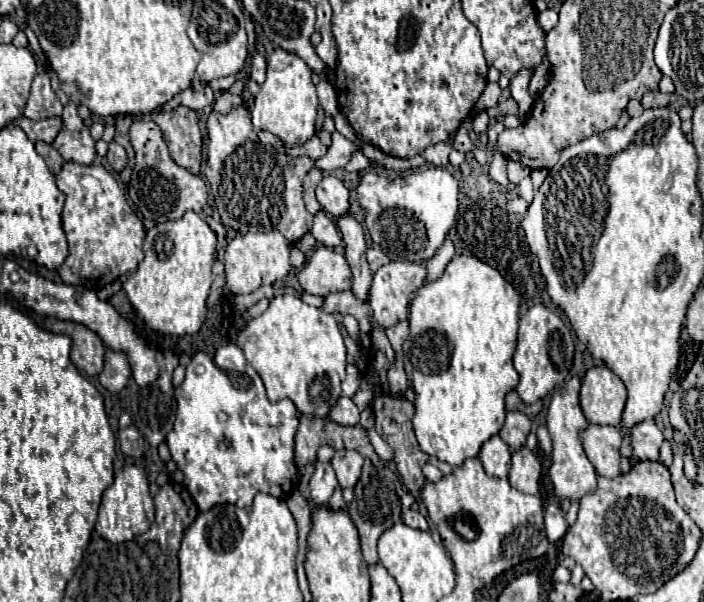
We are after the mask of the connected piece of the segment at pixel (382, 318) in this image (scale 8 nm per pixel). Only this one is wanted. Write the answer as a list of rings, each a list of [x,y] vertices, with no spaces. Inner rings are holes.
[[[399,260],[399,262],[389,262],[385,266],[381,266],[375,276],[373,276],[373,284],[371,284],[371,292],[369,292],[369,304],[373,310],[373,318],[375,324],[381,328],[391,328],[397,322],[405,320],[409,316],[409,302],[413,292],[419,290],[419,286],[425,282],[427,278],[427,268],[415,262],[407,262],[407,260]]]

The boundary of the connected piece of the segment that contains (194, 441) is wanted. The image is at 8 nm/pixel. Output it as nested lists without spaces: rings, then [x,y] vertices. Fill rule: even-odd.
[[[229,344],[221,350],[221,366],[203,352],[195,354],[187,366],[183,384],[175,388],[175,400],[177,416],[165,442],[177,468],[183,472],[183,484],[189,488],[201,512],[217,504],[249,508],[257,492],[285,500],[297,488],[299,470],[293,460],[293,438],[299,426],[299,412],[291,400],[279,400],[275,404],[267,400],[261,376],[247,362],[239,346]]]

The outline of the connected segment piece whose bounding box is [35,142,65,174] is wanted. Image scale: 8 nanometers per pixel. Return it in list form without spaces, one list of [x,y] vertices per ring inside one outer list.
[[[37,142],[35,148],[37,148],[37,152],[43,156],[43,160],[47,162],[49,170],[51,170],[53,174],[59,174],[61,166],[63,166],[63,162],[65,162],[65,160],[61,158],[61,154],[59,154],[53,146],[49,146],[49,144],[45,144],[45,142]]]

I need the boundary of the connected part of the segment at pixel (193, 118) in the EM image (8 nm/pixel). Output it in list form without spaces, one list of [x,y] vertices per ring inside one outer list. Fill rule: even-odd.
[[[179,106],[171,112],[155,110],[149,118],[155,118],[161,126],[173,162],[191,174],[199,174],[203,138],[199,132],[197,112],[187,106]]]

